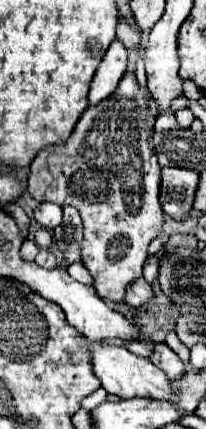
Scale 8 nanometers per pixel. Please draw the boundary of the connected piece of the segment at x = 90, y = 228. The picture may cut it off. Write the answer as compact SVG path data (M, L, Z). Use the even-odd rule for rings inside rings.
M128 65L124 77L118 83L118 89L82 113L68 141L64 145L50 145L42 149L30 165L28 191L36 201L50 201L58 205L70 203L78 209L84 223L84 239L80 245L82 263L94 277L94 289L98 295L114 303L120 303L124 299L126 285L142 275L142 265L148 257L148 245L164 225L164 211L158 201L160 165L150 143L154 135L154 121L156 117L148 107L148 89L138 85L134 65Z

